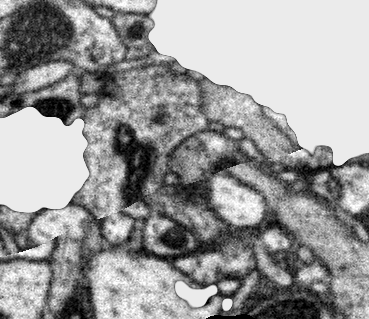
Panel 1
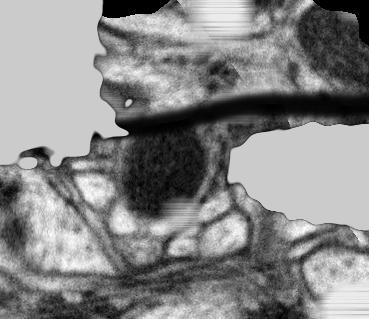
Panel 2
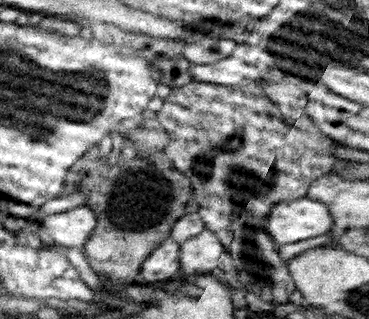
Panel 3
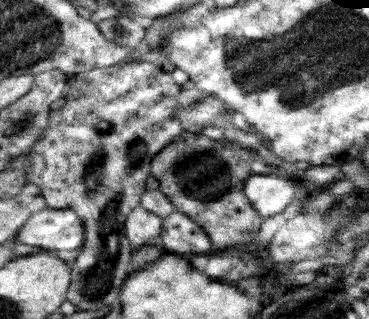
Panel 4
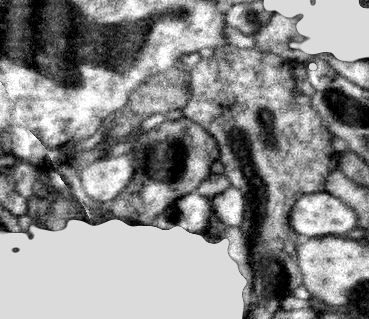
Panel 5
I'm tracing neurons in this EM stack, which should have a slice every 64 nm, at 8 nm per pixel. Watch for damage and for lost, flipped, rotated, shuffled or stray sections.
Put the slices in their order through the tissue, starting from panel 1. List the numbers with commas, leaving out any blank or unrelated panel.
1, 5, 4, 3, 2

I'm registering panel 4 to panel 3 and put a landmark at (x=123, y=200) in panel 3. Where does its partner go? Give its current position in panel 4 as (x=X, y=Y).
(x=220, y=171)

